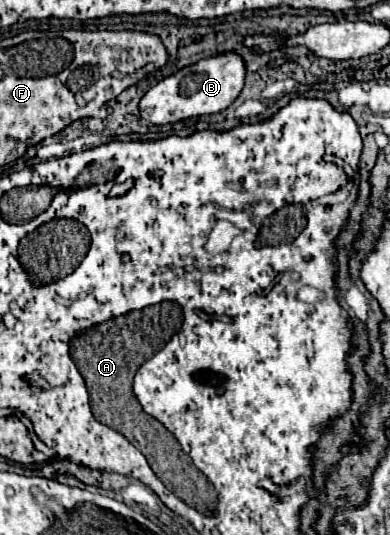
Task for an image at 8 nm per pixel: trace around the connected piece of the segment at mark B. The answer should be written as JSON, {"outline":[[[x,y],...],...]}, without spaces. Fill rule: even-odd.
{"outline":[[[223,52],[217,56],[203,58],[191,66],[177,70],[175,74],[157,82],[149,92],[141,98],[139,110],[141,118],[151,124],[171,124],[177,120],[185,120],[191,116],[215,114],[233,104],[239,96],[245,80],[245,62],[237,52]]]}

